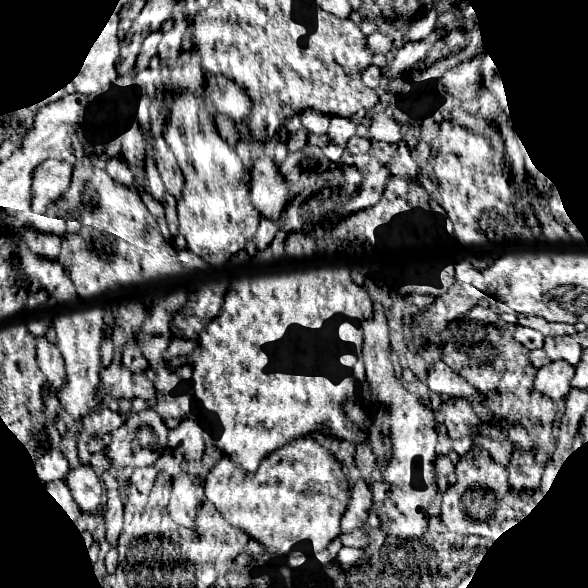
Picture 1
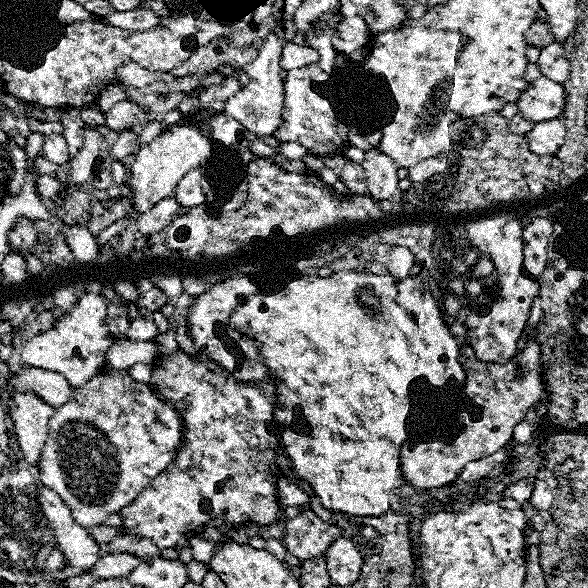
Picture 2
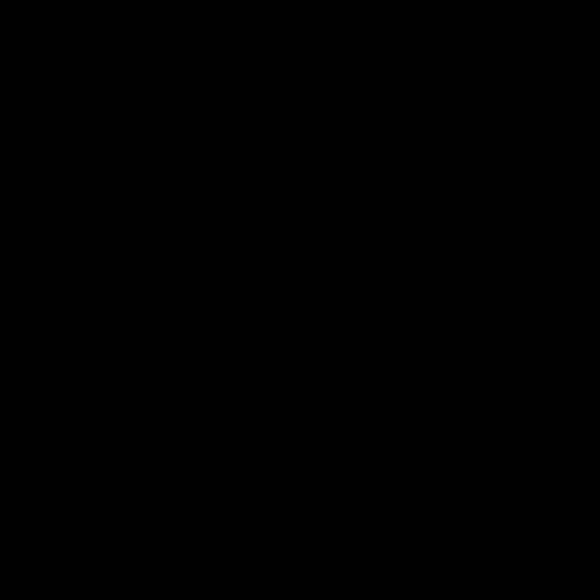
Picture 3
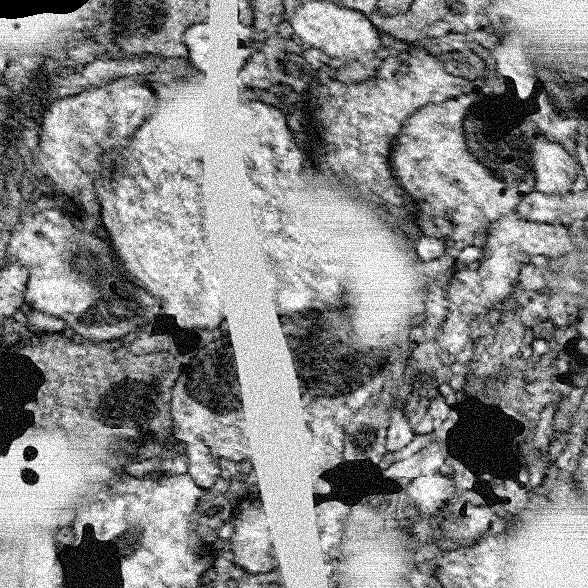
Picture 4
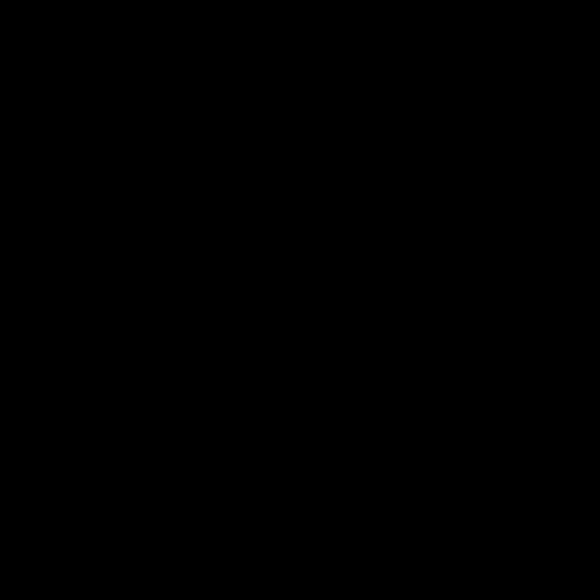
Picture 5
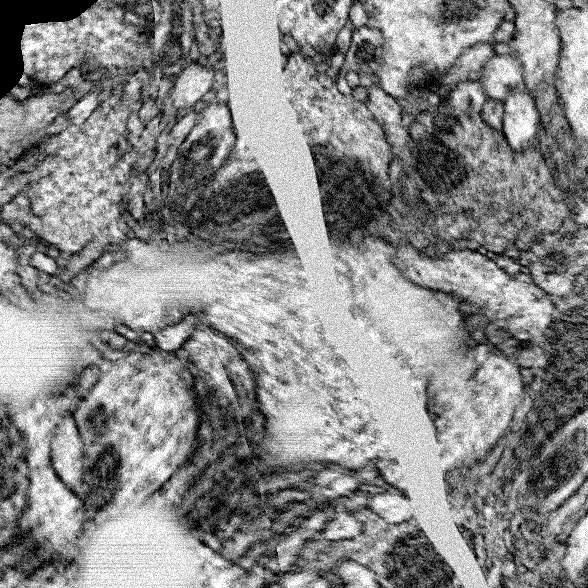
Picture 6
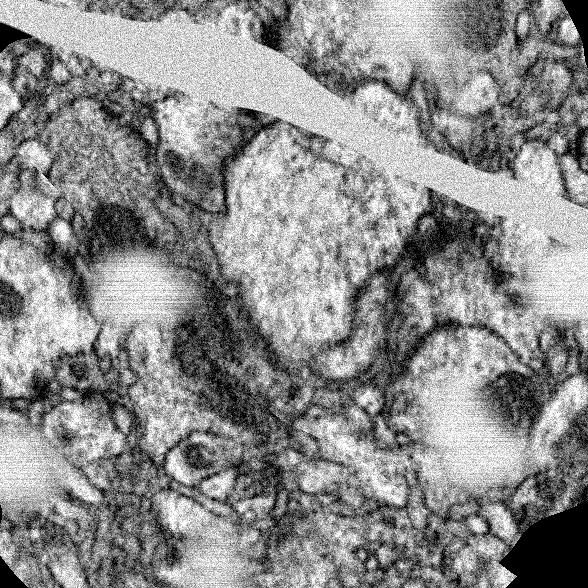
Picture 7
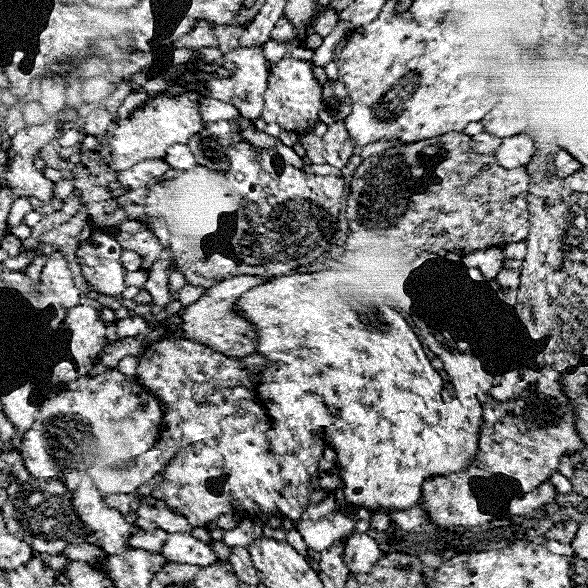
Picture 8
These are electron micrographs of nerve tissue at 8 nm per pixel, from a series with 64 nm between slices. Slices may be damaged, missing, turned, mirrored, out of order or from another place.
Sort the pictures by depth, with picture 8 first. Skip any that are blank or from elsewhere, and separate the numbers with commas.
8, 2, 4, 7, 6, 1

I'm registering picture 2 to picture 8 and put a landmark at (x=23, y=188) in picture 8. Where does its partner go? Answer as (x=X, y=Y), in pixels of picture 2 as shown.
(x=58, y=243)

